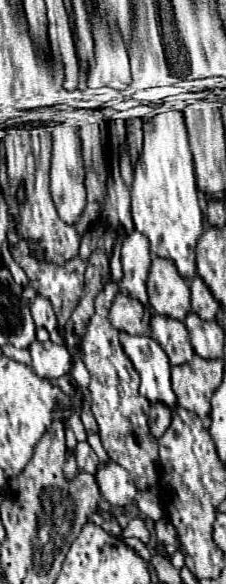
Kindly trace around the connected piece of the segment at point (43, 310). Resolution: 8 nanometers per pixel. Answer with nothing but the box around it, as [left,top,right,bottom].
[31,294,57,332]

